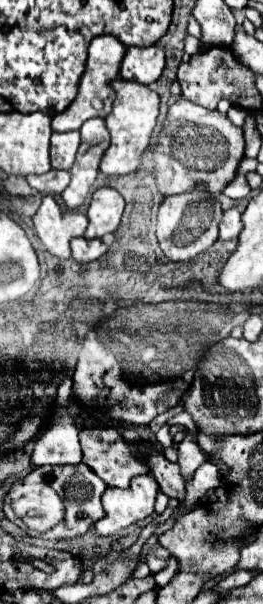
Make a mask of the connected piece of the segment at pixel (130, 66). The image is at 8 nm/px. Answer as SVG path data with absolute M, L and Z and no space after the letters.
M155 44L147 46L147 48L131 46L131 48L127 48L127 52L123 56L119 74L123 80L151 84L161 76L163 68L165 68L163 48L159 48Z

